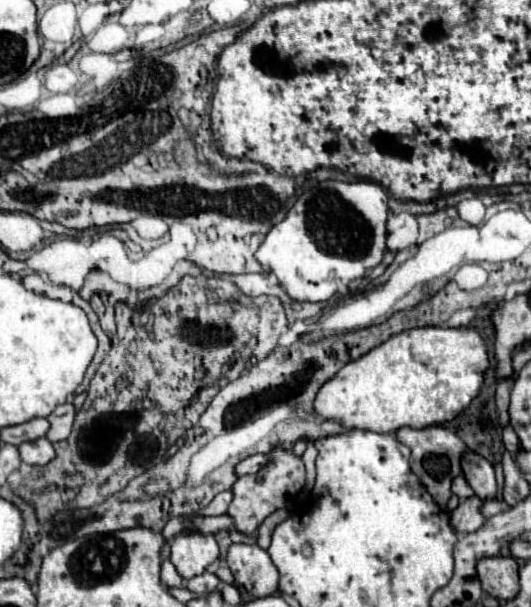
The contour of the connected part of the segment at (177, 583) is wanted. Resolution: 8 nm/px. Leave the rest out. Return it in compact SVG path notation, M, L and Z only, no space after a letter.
M165 559L161 565L161 583L165 587L183 587L183 579L181 575L177 575L177 569L169 559Z

